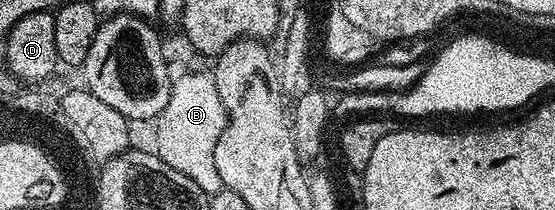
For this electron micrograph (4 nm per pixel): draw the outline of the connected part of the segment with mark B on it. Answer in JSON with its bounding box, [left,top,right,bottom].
[156,71,229,194]

